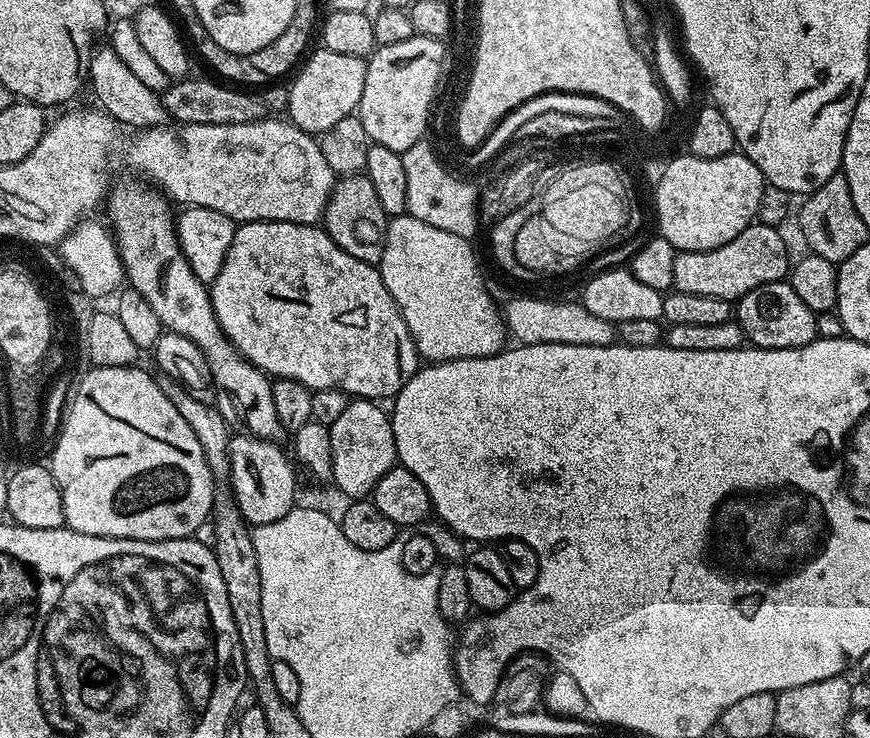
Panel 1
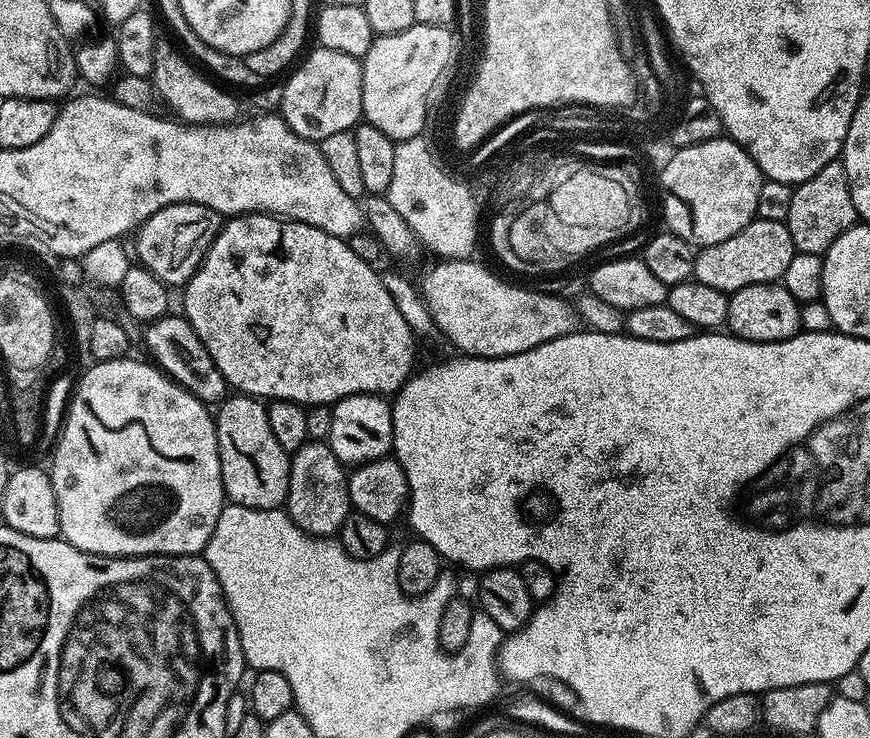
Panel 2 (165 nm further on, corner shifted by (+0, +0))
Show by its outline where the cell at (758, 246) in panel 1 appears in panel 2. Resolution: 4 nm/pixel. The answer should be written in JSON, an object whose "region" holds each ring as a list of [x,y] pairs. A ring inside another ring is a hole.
{"region":[[[757,218],[738,230],[734,238],[726,238],[726,242],[714,242],[714,246],[699,249],[696,253],[695,279],[706,286],[714,286],[714,290],[731,294],[746,286],[779,281],[786,266],[790,266],[790,258],[796,254],[787,223]]]}

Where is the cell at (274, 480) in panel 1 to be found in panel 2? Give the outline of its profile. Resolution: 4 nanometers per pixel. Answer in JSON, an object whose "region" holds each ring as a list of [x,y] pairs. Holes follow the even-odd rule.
{"region":[[[232,394],[229,400],[224,400],[220,404],[220,409],[215,409],[214,419],[216,421],[216,437],[218,438],[218,454],[220,455],[220,465],[222,466],[222,486],[224,487],[224,495],[229,501],[238,506],[246,506],[247,508],[257,508],[258,510],[270,510],[271,508],[279,508],[287,501],[288,498],[288,475],[290,474],[290,456],[282,450],[282,446],[278,446],[278,438],[274,438],[274,430],[270,430],[270,418],[268,417],[268,409],[257,397],[245,396],[243,394]]]}

